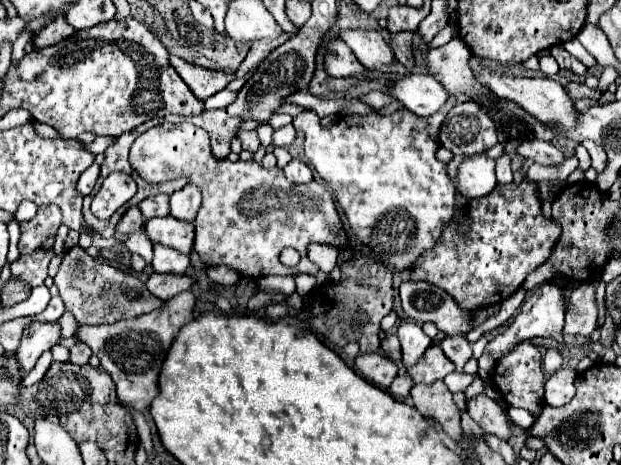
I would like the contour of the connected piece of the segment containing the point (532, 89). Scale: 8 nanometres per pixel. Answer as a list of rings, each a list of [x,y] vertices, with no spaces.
[[[469,57],[469,67],[475,73],[475,77],[479,79],[479,83],[487,85],[487,89],[491,89],[491,93],[495,93],[497,97],[519,103],[533,117],[537,117],[537,119],[541,119],[545,123],[565,127],[565,129],[571,129],[575,125],[577,109],[573,107],[571,99],[563,91],[563,85],[559,81],[555,81],[553,77],[533,77],[533,79],[529,79],[529,77],[507,77],[507,75],[501,75],[497,71],[491,71],[491,69],[483,67],[475,57]]]

